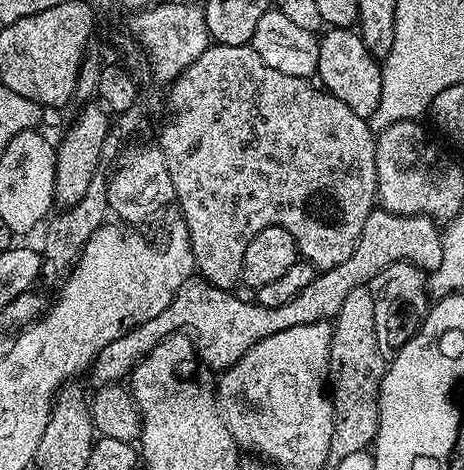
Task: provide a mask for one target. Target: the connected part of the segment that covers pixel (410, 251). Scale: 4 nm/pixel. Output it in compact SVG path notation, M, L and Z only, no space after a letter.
M374 209L370 217L366 217L366 225L362 225L362 237L358 237L358 245L354 245L354 253L346 257L346 261L331 264L310 281L310 285L300 291L296 299L278 308L266 308L257 301L247 303L244 299L232 295L231 290L213 287L199 277L188 279L178 289L174 301L158 313L158 317L150 317L150 321L130 327L118 336L106 349L96 354L96 360L90 368L90 376L97 388L119 384L127 380L133 369L155 347L170 336L183 332L184 327L192 327L190 338L196 344L198 359L201 364L213 367L216 373L223 373L237 363L258 341L270 337L274 333L282 333L282 329L290 329L294 325L310 325L335 320L342 309L346 297L354 293L354 289L371 284L372 278L386 265L395 263L413 263L431 273L442 265L442 253L446 246L440 240L441 228L435 219L427 219L425 215L399 215L383 209Z

